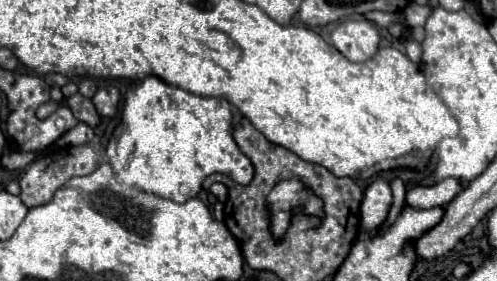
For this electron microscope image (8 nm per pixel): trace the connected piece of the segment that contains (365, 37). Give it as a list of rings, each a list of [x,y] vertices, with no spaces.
[[[352,19],[332,31],[332,43],[346,59],[368,61],[378,51],[380,33],[368,19]]]

